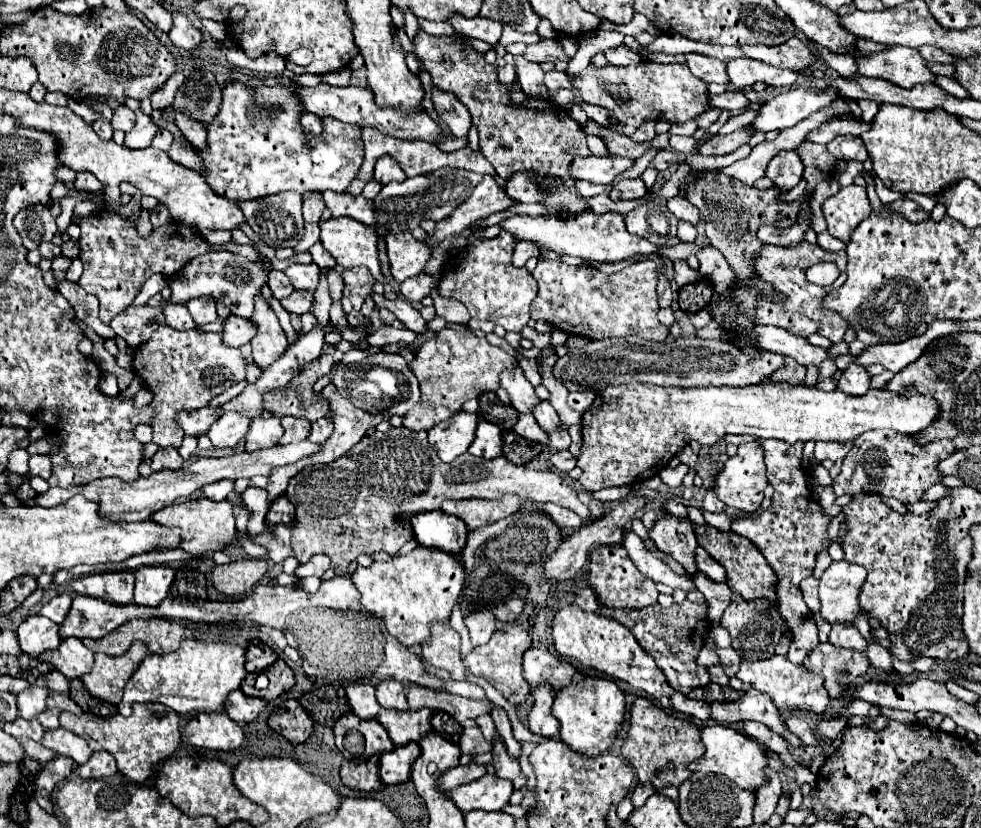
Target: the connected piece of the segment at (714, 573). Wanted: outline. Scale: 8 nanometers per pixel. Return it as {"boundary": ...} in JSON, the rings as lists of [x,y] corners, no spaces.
{"boundary":[[[702,546],[696,548],[696,566],[698,566],[700,572],[704,572],[706,576],[710,576],[710,578],[716,580],[716,582],[722,582],[722,580],[726,578],[724,568],[722,568]]]}

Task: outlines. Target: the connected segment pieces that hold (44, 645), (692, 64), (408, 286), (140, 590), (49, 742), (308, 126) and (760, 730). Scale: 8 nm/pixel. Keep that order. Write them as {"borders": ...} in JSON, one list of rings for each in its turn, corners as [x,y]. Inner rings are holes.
{"borders":[[[[36,614],[28,616],[16,630],[18,642],[24,654],[30,656],[40,656],[46,650],[52,650],[60,644],[60,634],[58,634],[58,624],[48,622],[48,618]]],[[[686,54],[686,64],[688,64],[690,72],[696,78],[702,78],[704,82],[716,82],[716,84],[728,82],[726,64],[716,58],[708,58],[702,54]]],[[[418,274],[414,278],[408,278],[400,284],[400,294],[408,298],[410,302],[420,302],[424,296],[430,296],[430,292],[440,284],[438,276],[432,274]]],[[[140,566],[134,576],[134,602],[142,606],[158,606],[168,594],[174,570],[168,566]]],[[[66,728],[46,730],[42,740],[40,740],[40,744],[50,748],[50,750],[54,750],[56,754],[70,756],[76,764],[84,764],[92,756],[92,750],[86,744],[86,740],[80,738],[78,734],[66,730]]],[[[304,114],[304,116],[300,118],[300,122],[302,122],[302,126],[304,126],[306,134],[314,134],[314,136],[318,136],[318,134],[322,132],[320,118],[318,118],[318,116],[314,116],[314,114]]],[[[744,722],[744,732],[760,744],[768,746],[772,752],[782,756],[788,754],[788,742],[784,742],[784,738],[780,738],[776,732],[768,730],[768,726],[764,726],[762,722]]]]}

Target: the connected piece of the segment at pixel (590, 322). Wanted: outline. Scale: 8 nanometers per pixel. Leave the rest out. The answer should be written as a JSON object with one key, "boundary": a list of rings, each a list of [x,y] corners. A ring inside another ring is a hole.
{"boundary":[[[540,260],[532,276],[538,282],[538,294],[530,306],[534,320],[546,320],[566,334],[586,336],[590,340],[640,336],[664,342],[668,336],[668,328],[658,320],[660,306],[656,298],[656,264],[652,260],[634,262],[614,274],[588,266],[568,266],[562,260]]]}

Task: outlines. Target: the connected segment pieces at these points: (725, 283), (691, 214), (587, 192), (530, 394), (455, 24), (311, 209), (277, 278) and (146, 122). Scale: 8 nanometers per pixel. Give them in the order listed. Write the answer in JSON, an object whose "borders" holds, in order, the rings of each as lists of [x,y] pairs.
{"borders":[[[[704,246],[700,250],[700,254],[696,254],[696,258],[700,260],[700,274],[706,276],[718,294],[726,294],[728,288],[734,286],[734,272],[728,266],[728,262],[724,260],[724,256],[720,254],[720,250],[716,250],[714,246]]],[[[676,194],[674,198],[668,198],[668,210],[678,218],[678,220],[686,220],[686,222],[690,222],[690,224],[698,224],[698,220],[700,220],[700,216],[698,216],[698,208],[694,206],[694,204],[690,204],[688,200],[686,200],[686,196],[684,198],[680,198],[680,194]]],[[[580,180],[576,183],[579,192],[583,197],[593,197],[606,192],[606,185],[592,184],[587,181]]],[[[516,366],[516,370],[502,370],[500,388],[510,394],[510,400],[518,412],[532,412],[532,406],[540,402],[534,394],[534,386],[526,380],[520,366]]],[[[454,14],[454,18],[448,18],[448,24],[454,28],[456,34],[464,34],[470,38],[484,40],[488,44],[498,44],[502,36],[502,24],[488,20],[488,18],[464,18],[462,14]]],[[[310,194],[310,198],[304,198],[304,220],[306,222],[318,222],[320,214],[324,212],[324,202],[320,194]]],[[[272,270],[272,272],[270,272],[268,286],[272,288],[274,298],[278,298],[278,300],[282,300],[282,298],[286,298],[286,296],[290,296],[290,294],[294,292],[294,288],[292,288],[290,280],[288,280],[288,278],[286,278],[286,274],[284,274],[284,272],[280,272],[280,270]]],[[[136,110],[136,126],[126,134],[124,146],[128,148],[148,148],[156,134],[156,124],[142,110]]]]}

